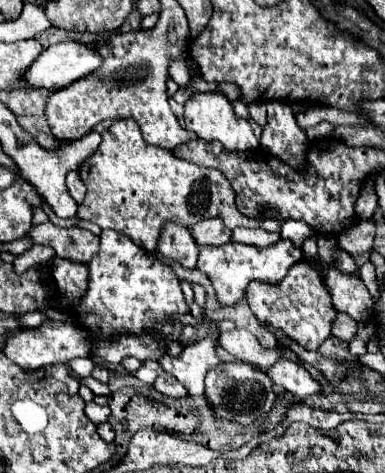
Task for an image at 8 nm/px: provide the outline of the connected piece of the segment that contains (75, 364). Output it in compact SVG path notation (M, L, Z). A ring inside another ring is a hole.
M86 357L86 359L72 359L68 365L70 365L70 369L72 369L78 377L88 377L88 375L92 373L92 369L94 369L94 363L92 363L90 357Z

